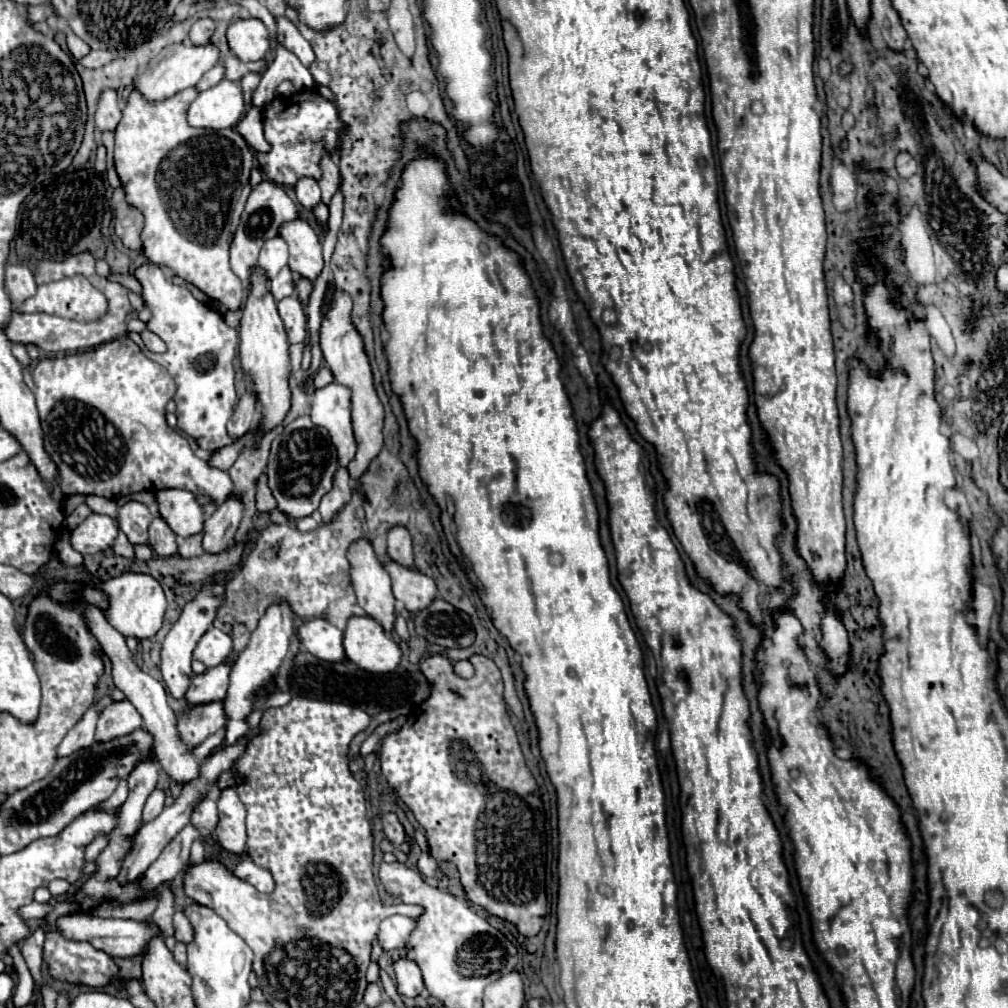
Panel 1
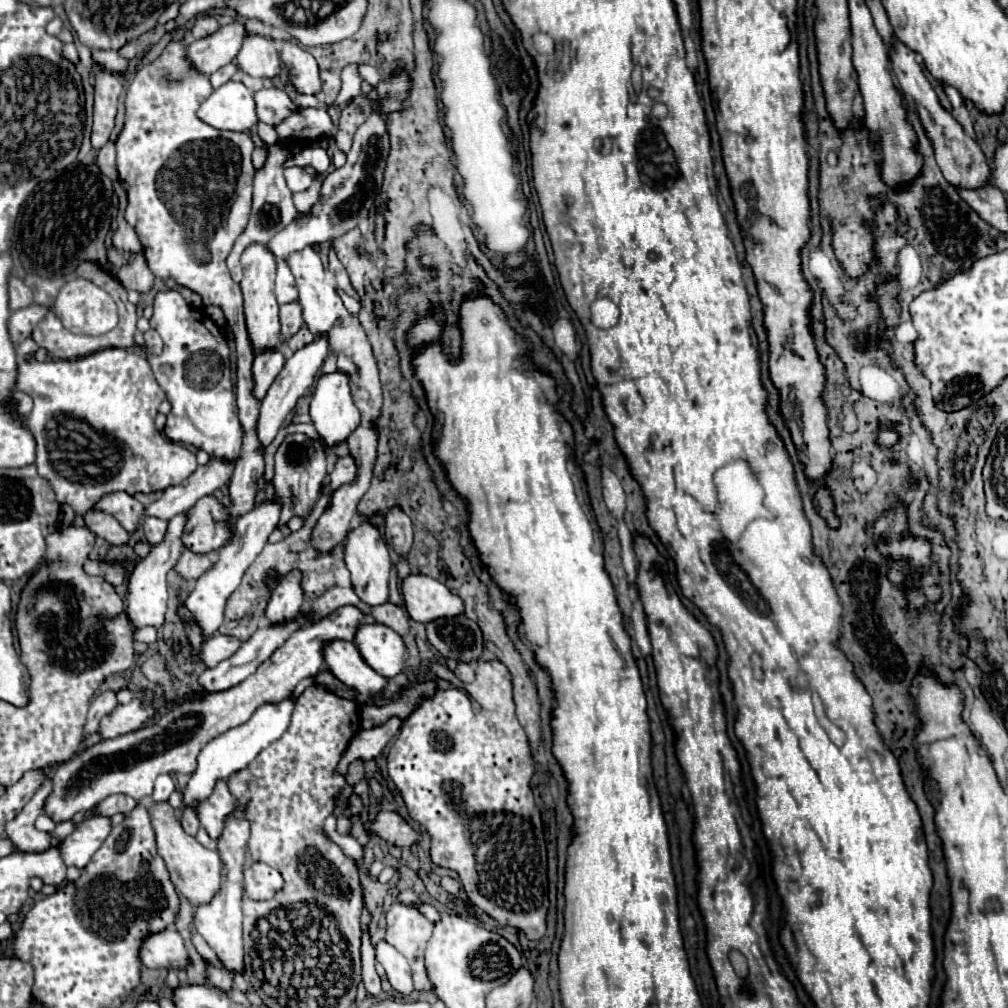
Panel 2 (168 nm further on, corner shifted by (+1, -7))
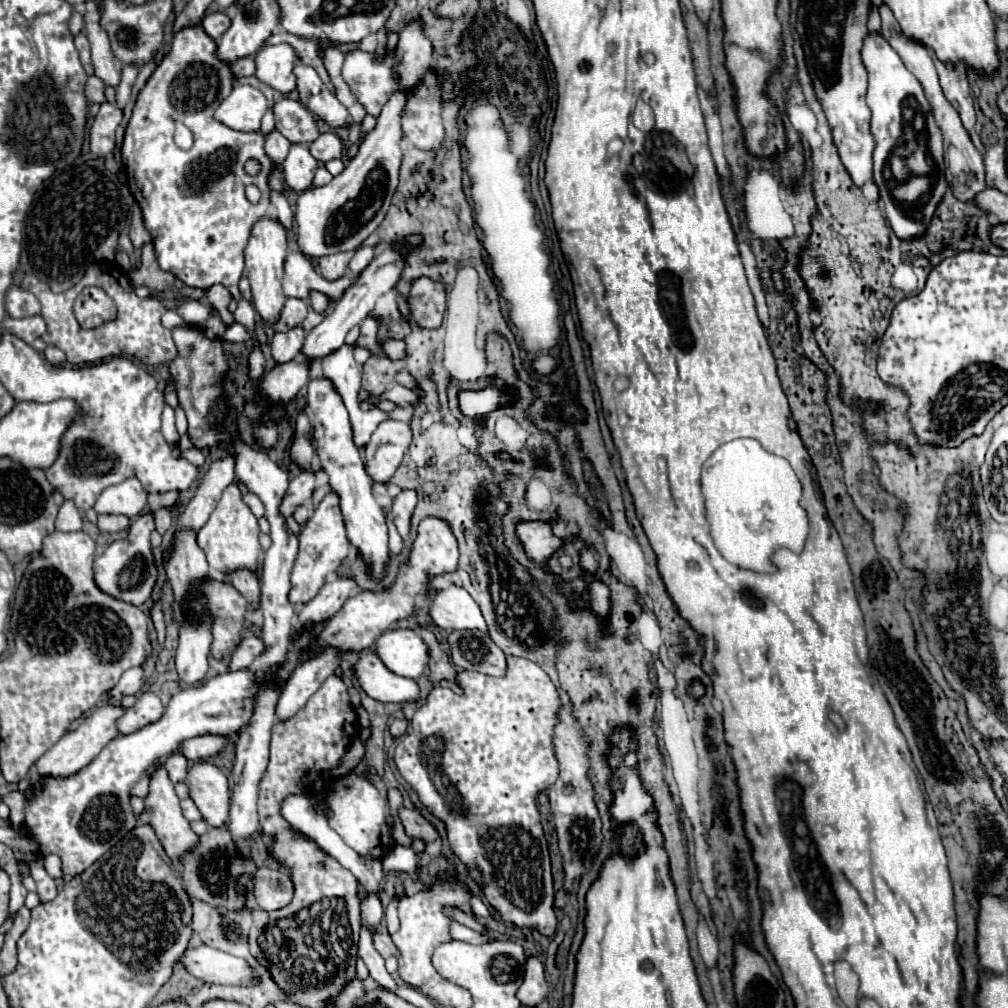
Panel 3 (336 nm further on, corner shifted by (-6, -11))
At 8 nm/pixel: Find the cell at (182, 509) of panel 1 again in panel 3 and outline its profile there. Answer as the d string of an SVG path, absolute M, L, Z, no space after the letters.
M239 482L225 488L215 512L209 516L207 524L197 532L197 542L207 556L211 568L215 568L215 580L222 581L225 574L247 568L251 572L259 572L261 544L259 544L259 524L253 512L245 506L243 494L239 490Z

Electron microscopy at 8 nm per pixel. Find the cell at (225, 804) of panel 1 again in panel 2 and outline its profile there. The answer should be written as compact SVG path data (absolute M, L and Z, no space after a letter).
M220 780L212 792L212 796L198 804L198 818L202 828L208 832L210 838L218 840L220 832L224 832L224 820L228 818L228 812L236 806L236 798L230 794L224 780Z

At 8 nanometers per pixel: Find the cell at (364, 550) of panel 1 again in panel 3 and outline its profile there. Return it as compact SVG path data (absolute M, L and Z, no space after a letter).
M313 378L307 384L307 412L313 424L313 438L317 446L317 454L321 460L321 468L329 476L329 484L333 492L339 496L341 512L345 518L345 528L349 542L355 544L359 554L369 562L369 574L373 578L385 576L385 564L389 560L389 546L387 546L387 524L381 506L377 504L371 492L371 478L365 470L363 458L359 448L353 442L353 428L349 422L347 408L327 378Z

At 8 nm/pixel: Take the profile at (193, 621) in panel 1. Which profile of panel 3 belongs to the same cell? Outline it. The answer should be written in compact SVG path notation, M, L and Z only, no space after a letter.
M299 472L291 482L289 482L289 488L287 488L287 494L283 498L283 504L281 504L281 514L287 518L295 512L297 506L305 504L315 492L315 472Z

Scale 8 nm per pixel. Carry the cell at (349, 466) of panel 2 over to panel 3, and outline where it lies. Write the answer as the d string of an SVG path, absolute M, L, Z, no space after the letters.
M385 420L373 432L369 446L365 448L365 468L375 482L387 482L399 468L413 432L409 424L397 420Z

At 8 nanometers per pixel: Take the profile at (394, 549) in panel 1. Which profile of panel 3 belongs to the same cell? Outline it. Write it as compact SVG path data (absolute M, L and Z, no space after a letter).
M401 490L399 496L393 500L391 506L391 518L401 534L401 538L409 536L409 528L411 528L411 516L413 510L417 506L417 492L415 490Z

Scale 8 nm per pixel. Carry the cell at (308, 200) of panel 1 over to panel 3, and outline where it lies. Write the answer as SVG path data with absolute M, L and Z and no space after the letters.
M291 144L287 158L281 164L283 180L295 192L303 192L311 188L313 176L317 170L317 160L311 156L305 144Z

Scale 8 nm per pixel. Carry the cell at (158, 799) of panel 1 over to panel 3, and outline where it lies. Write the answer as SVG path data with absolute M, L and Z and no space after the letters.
M171 752L165 760L165 768L169 772L169 778L171 782L185 782L185 776L187 776L187 758L181 754L181 752Z

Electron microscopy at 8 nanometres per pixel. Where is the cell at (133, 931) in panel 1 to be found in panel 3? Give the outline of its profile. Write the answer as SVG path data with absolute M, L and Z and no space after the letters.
M199 944L197 948L189 946L181 958L181 964L185 964L193 976L213 984L253 986L259 980L245 958L231 956L205 944Z

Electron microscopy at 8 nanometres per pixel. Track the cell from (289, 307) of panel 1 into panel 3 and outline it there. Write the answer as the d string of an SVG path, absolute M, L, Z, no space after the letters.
M287 298L277 322L273 322L271 328L275 332L287 332L287 330L299 326L305 320L305 316L307 316L307 302L305 300Z

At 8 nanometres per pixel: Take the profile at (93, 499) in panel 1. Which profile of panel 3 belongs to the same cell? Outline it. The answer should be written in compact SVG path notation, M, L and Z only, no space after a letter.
M101 514L97 518L97 526L101 532L117 532L129 528L129 518L123 514Z

